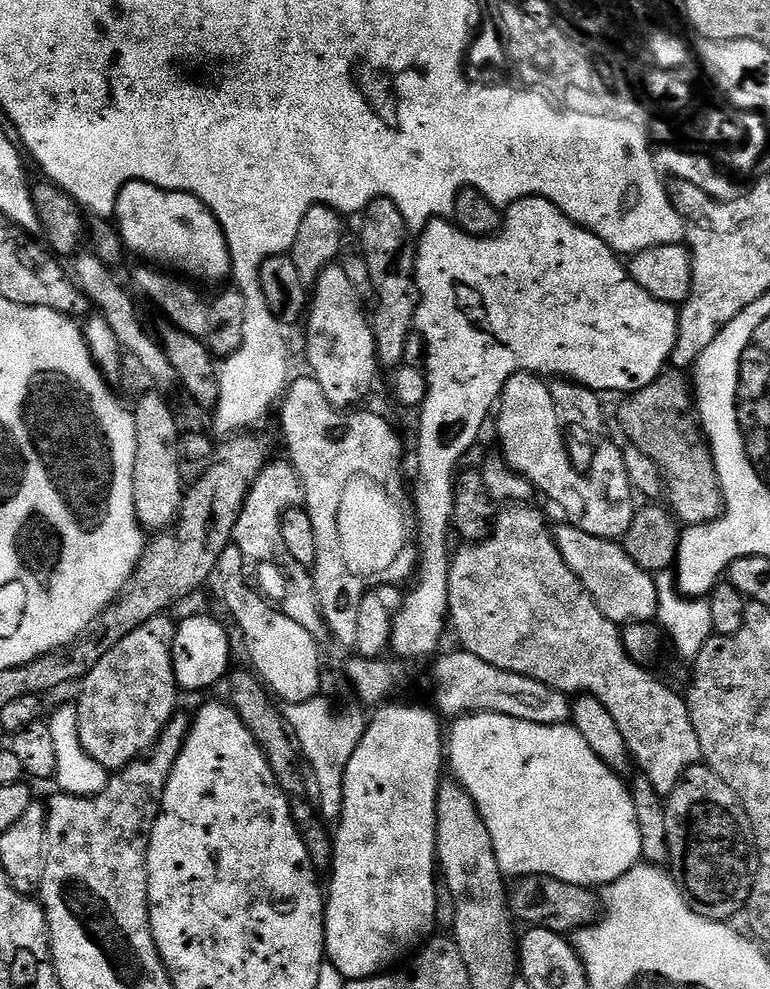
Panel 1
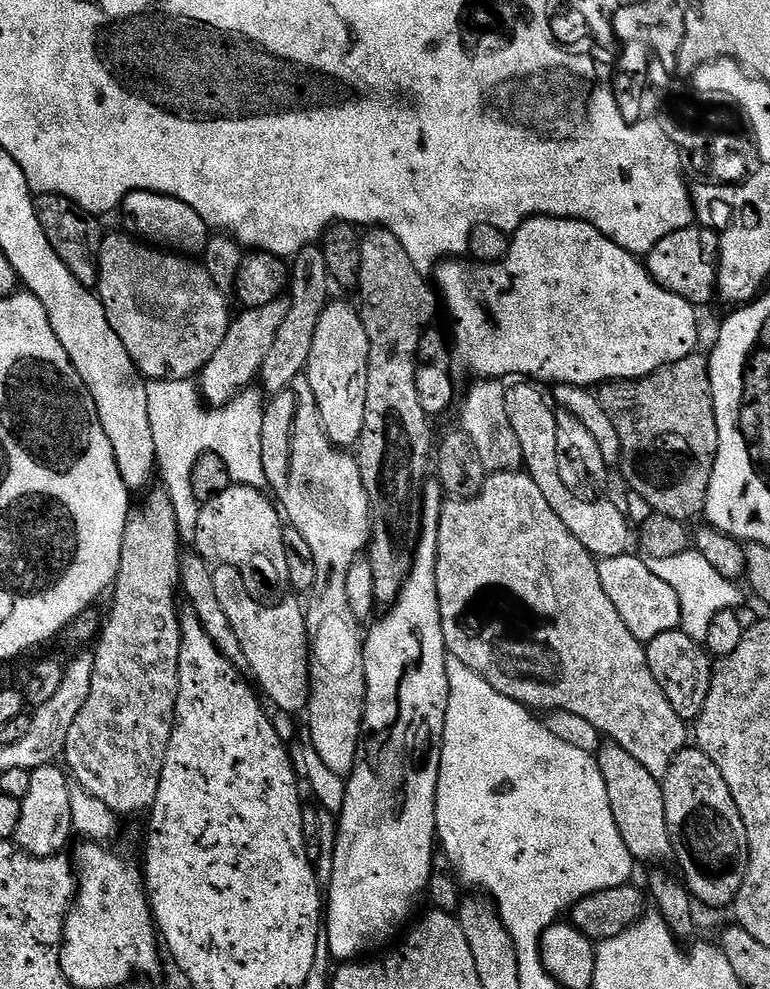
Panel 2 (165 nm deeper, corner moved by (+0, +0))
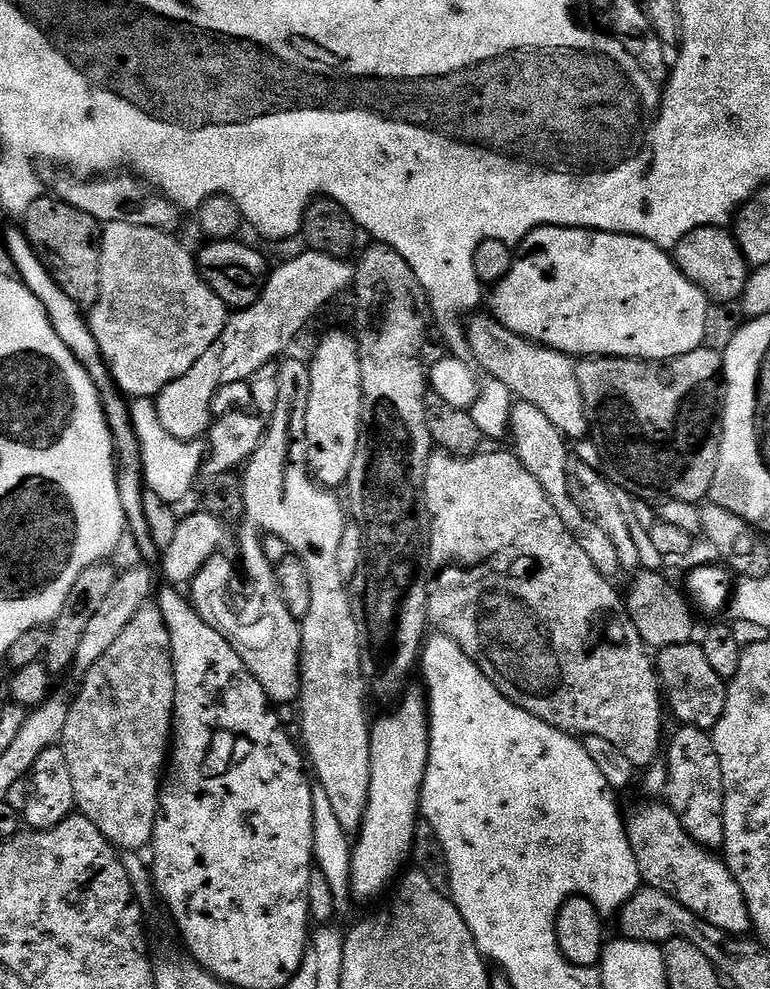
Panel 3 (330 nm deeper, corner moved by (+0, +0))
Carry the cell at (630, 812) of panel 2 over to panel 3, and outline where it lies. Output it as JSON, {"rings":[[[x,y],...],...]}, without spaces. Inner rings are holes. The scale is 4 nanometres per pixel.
{"rings":[[[648,802],[645,808],[636,808],[632,817],[627,817],[628,841],[634,850],[634,858],[638,862],[640,879],[647,887],[662,890],[670,898],[677,900],[686,910],[690,910],[698,918],[710,922],[710,926],[718,926],[726,934],[737,938],[744,938],[752,932],[752,919],[750,910],[746,906],[746,898],[742,898],[742,886],[730,874],[728,865],[715,851],[703,848],[682,826],[680,816],[664,802]]]}

